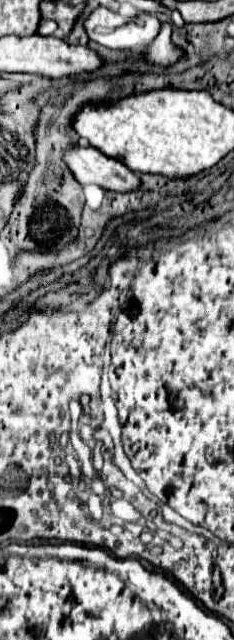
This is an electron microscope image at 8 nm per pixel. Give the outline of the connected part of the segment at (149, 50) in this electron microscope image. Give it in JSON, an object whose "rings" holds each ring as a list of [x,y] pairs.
{"rings":[[[163,22],[161,24],[161,32],[153,40],[153,44],[145,48],[145,56],[147,56],[147,60],[151,64],[169,66],[169,64],[173,64],[183,54],[181,48],[171,44],[171,27],[170,23]]]}

